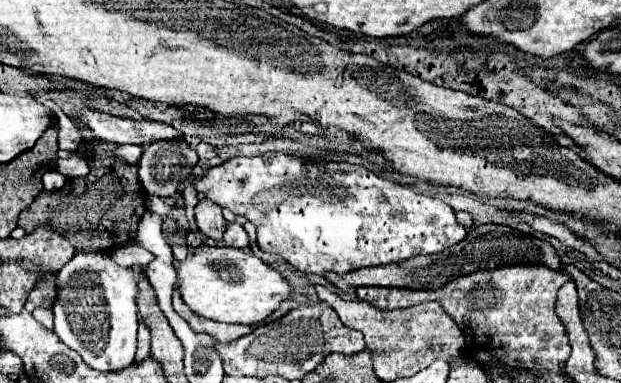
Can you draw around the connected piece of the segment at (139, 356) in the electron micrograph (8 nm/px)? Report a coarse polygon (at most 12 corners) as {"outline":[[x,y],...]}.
{"outline":[[138,333],[136,361],[150,357],[150,333]]}

